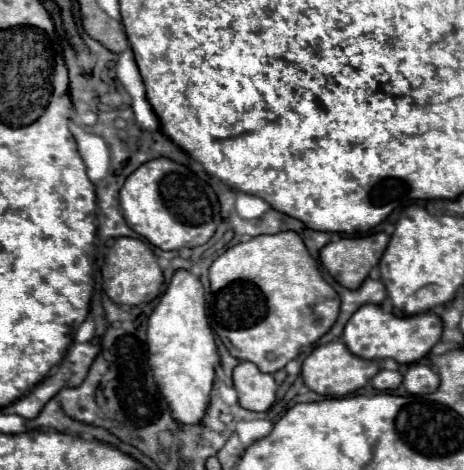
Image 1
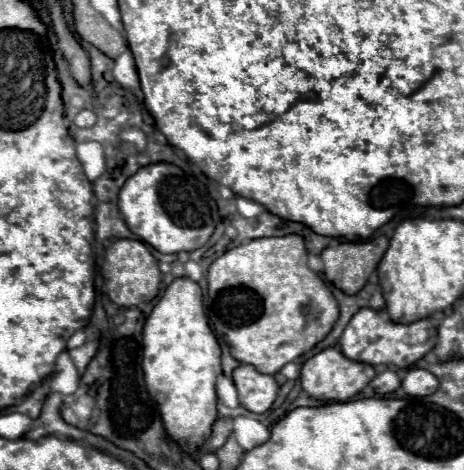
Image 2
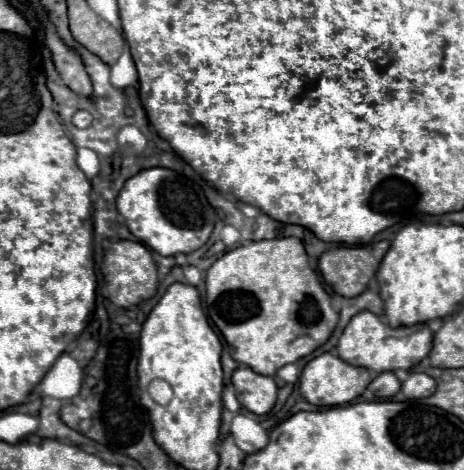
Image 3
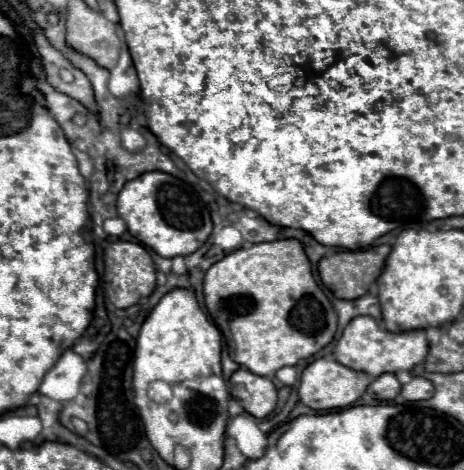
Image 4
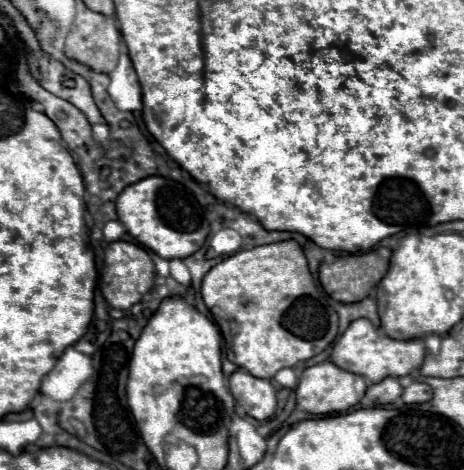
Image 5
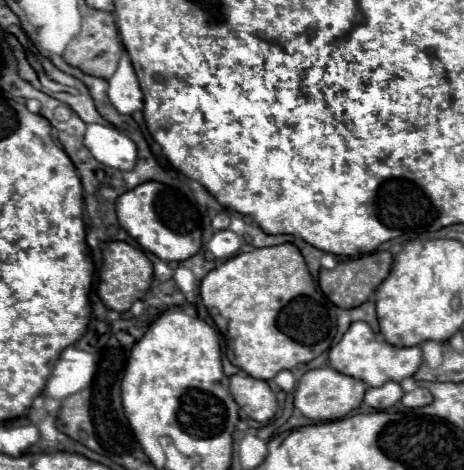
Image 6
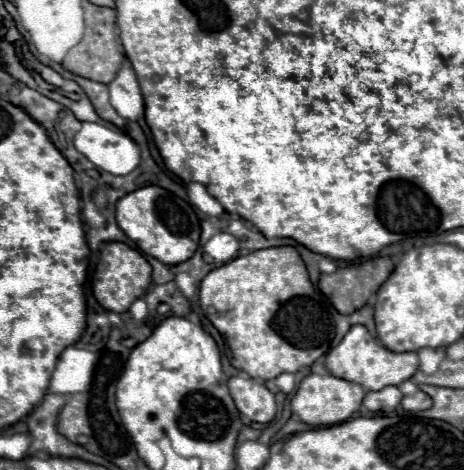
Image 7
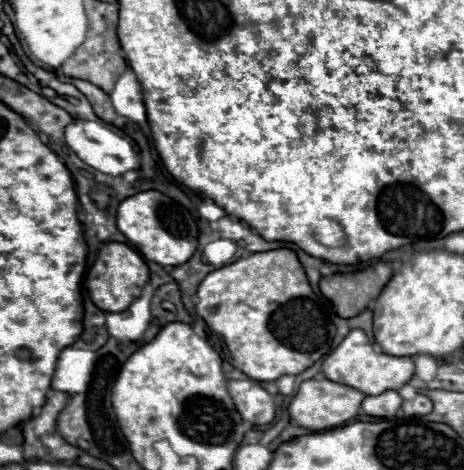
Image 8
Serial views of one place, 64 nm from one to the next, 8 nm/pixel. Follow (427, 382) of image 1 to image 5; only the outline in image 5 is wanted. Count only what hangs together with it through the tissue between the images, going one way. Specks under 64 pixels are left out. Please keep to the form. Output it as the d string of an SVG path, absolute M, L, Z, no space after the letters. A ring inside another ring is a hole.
M412 382L408 388L404 388L402 400L406 404L428 402L428 400L432 400L432 388L428 384L424 384L424 382Z

